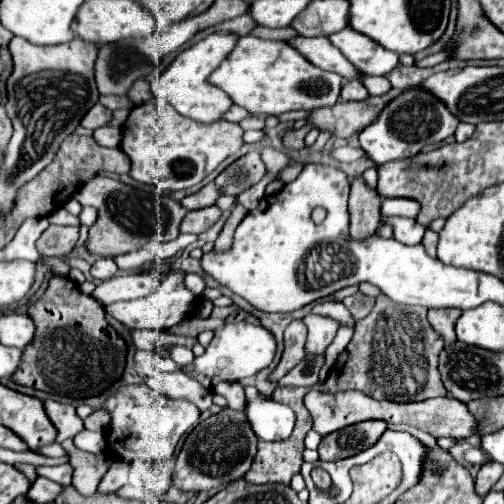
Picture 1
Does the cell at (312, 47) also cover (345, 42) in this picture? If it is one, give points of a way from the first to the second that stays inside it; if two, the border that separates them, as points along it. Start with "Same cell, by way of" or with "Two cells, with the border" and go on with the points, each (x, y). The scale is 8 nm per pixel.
Two cells, with the border (329, 37), (330, 42), (352, 62), (353, 67), (356, 67), (357, 71), (360, 71), (364, 77)

